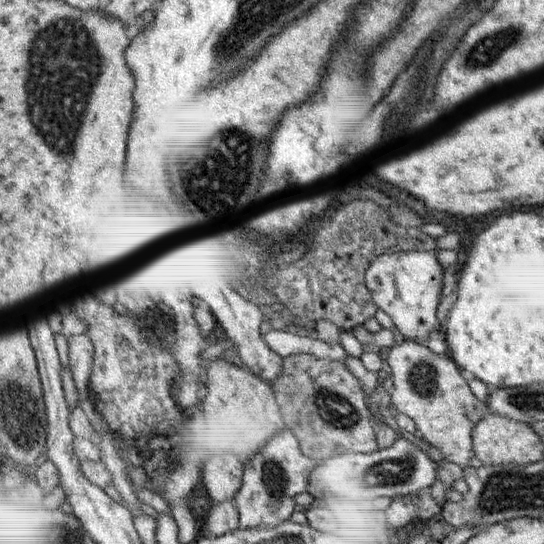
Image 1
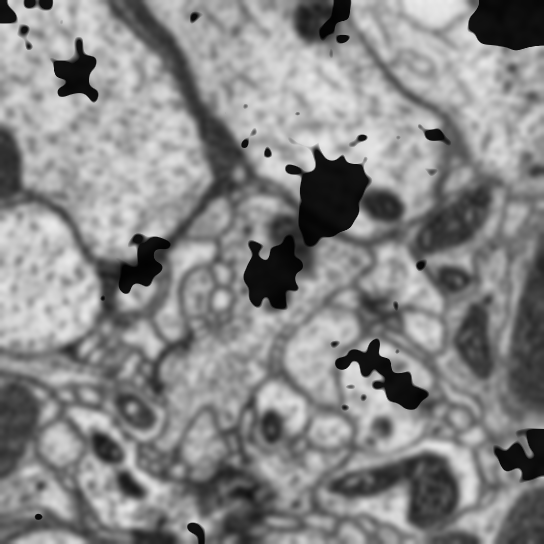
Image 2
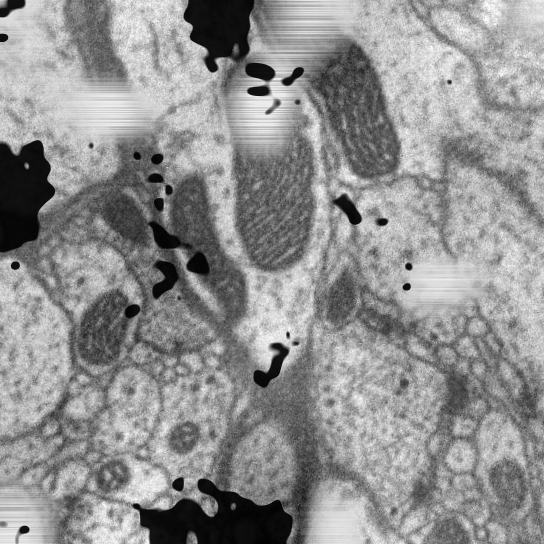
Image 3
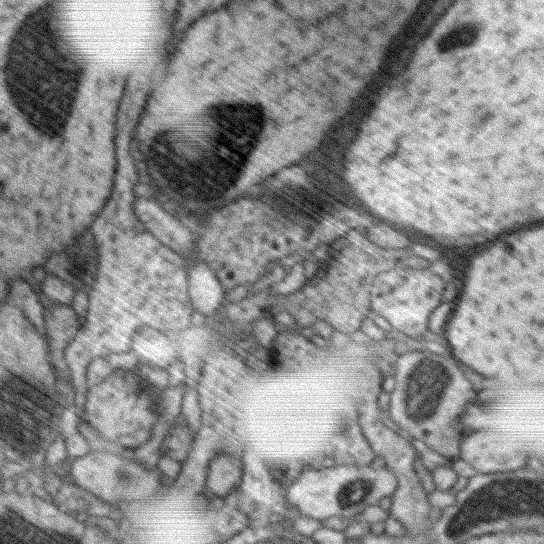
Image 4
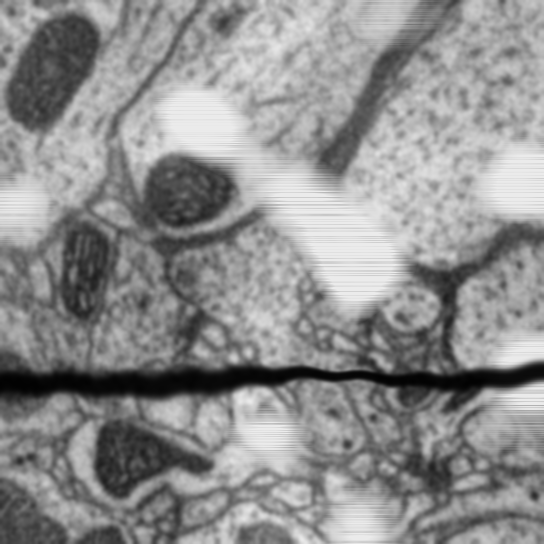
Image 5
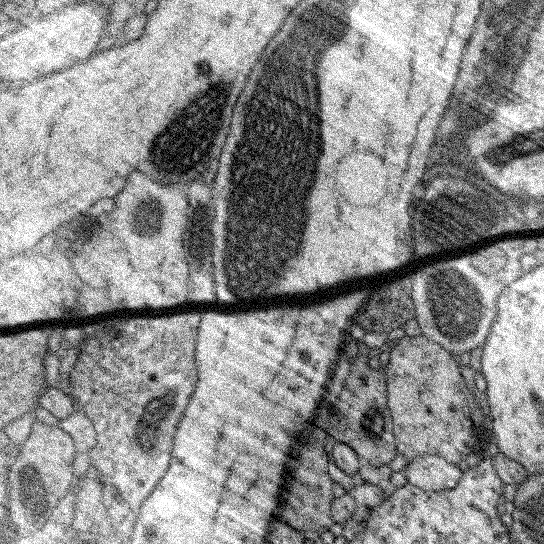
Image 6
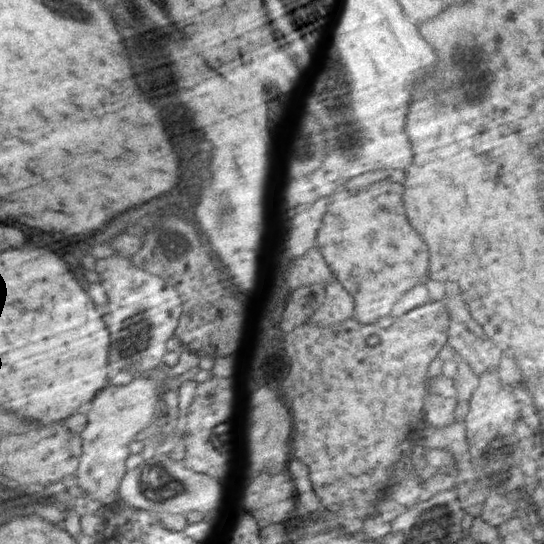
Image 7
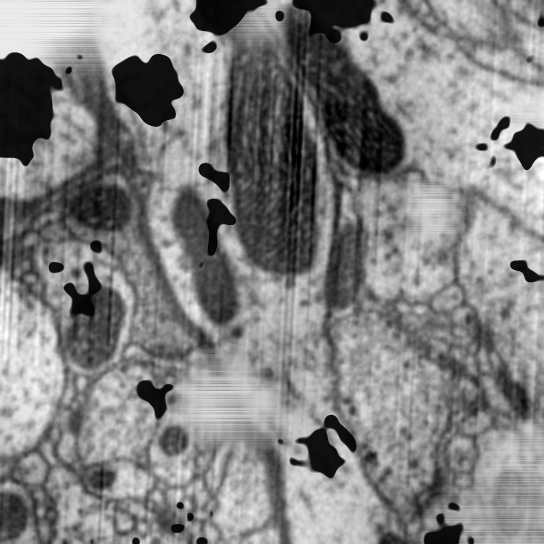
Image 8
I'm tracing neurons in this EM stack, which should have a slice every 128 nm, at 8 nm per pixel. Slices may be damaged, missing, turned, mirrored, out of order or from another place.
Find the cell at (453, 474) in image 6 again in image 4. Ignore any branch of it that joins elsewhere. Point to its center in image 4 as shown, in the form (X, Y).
(342, 492)

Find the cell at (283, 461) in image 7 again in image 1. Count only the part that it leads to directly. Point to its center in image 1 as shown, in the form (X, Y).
(240, 411)

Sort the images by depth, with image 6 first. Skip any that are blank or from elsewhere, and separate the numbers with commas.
6, 8, 3, 7, 1, 4, 5, 2

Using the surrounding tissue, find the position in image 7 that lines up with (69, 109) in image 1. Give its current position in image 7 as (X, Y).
(463, 88)

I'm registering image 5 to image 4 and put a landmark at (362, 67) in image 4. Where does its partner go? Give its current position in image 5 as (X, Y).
(363, 80)

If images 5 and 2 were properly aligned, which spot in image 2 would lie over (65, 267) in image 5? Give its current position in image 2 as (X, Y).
(479, 248)

